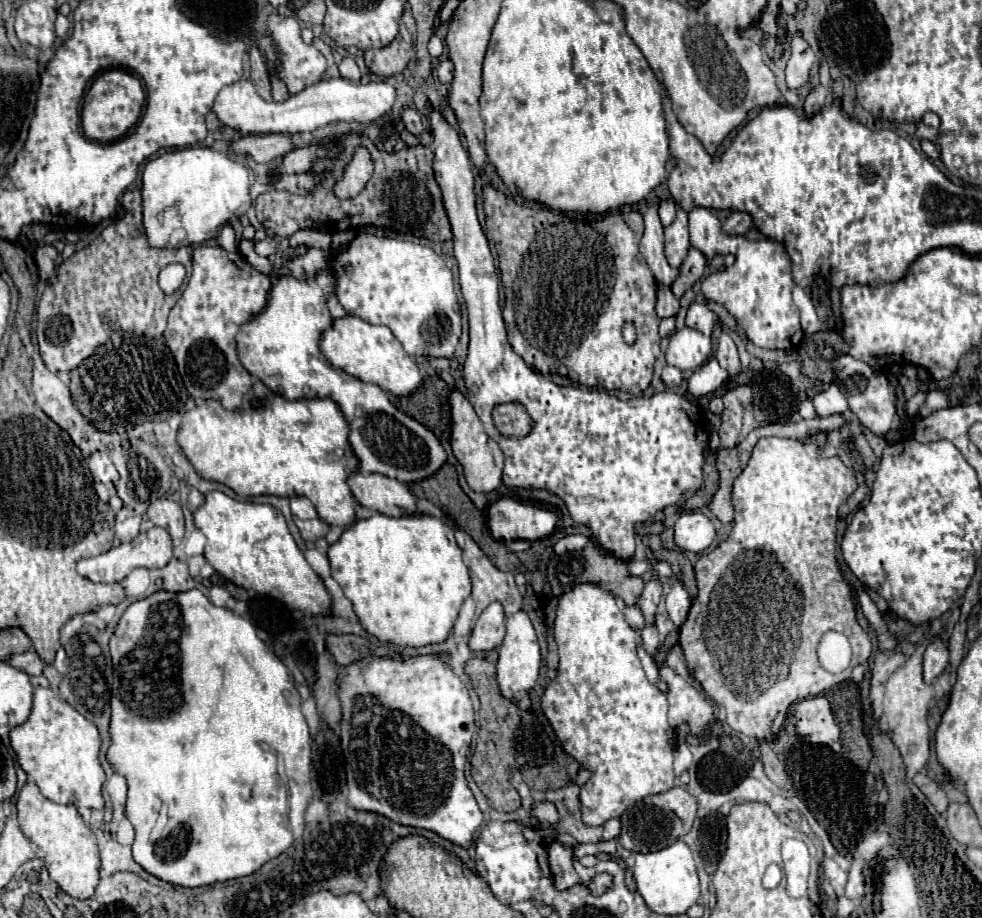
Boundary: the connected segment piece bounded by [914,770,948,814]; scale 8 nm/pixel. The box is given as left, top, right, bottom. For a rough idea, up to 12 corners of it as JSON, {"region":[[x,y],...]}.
{"region":[[926,770],[914,776],[914,784],[940,814],[948,808],[946,792]]}

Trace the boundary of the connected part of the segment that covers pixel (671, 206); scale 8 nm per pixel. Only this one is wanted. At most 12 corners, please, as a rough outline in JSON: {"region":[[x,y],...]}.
{"region":[[674,200],[660,202],[658,214],[664,226],[676,218]]}

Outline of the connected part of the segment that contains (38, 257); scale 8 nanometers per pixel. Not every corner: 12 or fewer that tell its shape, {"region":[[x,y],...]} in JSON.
{"region":[[52,246],[35,248],[39,279],[54,276],[58,252]]}

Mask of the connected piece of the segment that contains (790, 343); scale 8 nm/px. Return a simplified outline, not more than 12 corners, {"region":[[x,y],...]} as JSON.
{"region":[[738,238],[736,262],[704,278],[758,348],[796,348],[788,256]]}

